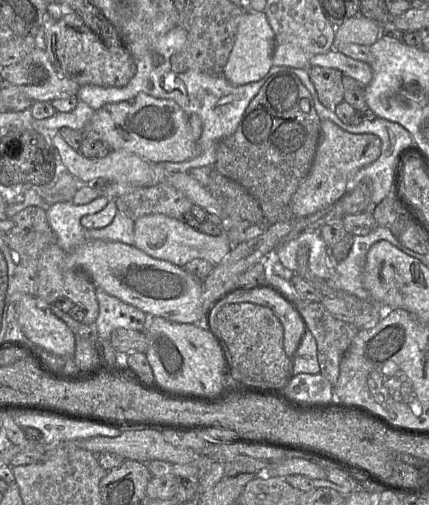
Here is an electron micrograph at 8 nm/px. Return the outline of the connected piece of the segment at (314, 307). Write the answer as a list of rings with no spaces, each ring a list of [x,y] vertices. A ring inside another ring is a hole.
[[[278,288],[271,290],[292,304],[302,316],[307,330],[312,333],[317,343],[319,373],[334,387],[339,378],[342,357],[359,330],[351,323],[334,318],[321,302],[293,302]]]

